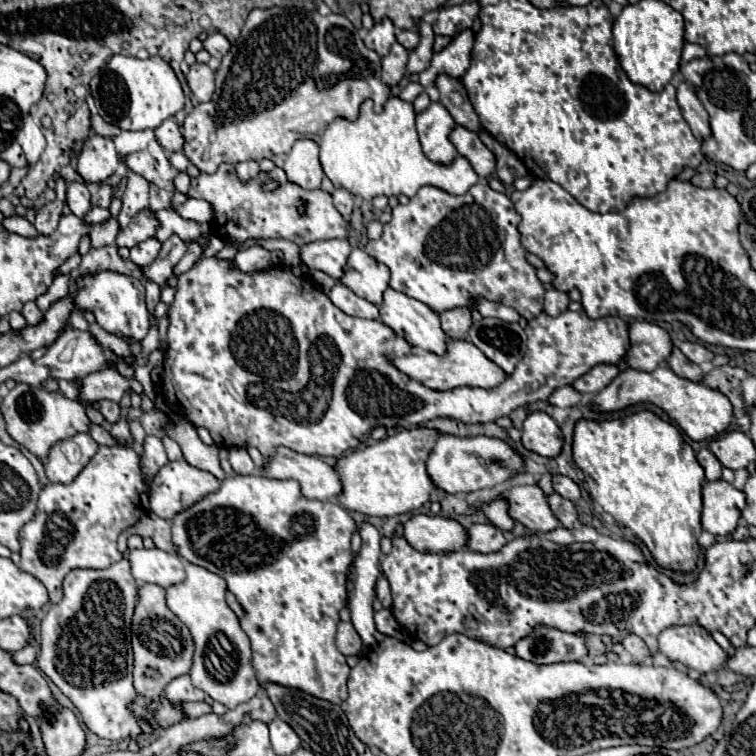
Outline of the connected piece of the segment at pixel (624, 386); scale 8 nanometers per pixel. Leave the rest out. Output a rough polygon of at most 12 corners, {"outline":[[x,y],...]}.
{"outline":[[668,367],[622,371],[590,401],[598,413],[658,405],[692,441],[726,431],[720,391]]}

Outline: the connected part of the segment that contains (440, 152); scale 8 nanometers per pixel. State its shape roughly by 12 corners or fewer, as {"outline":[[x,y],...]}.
{"outline":[[442,103],[416,115],[422,149],[436,163],[458,151],[448,133],[454,119]]}

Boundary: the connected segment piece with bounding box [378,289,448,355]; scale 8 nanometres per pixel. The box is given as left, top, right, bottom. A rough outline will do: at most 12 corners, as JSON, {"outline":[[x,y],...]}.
{"outline":[[388,289],[380,321],[412,347],[446,355],[430,307]]}

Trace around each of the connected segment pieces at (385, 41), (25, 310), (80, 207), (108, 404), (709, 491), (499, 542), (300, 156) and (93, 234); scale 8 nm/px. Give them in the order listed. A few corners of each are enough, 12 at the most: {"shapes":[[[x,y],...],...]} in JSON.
{"shapes":[[[390,19],[376,23],[364,43],[380,57],[388,55],[396,31]],[[34,301],[22,307],[22,317],[28,325],[42,319],[42,311]],[[70,183],[66,201],[76,217],[92,209],[84,183]],[[100,401],[100,413],[112,425],[120,421],[120,405]],[[724,479],[702,487],[702,529],[730,535],[744,493]],[[488,523],[468,529],[468,547],[494,553],[506,545],[504,533]],[[298,139],[286,155],[288,179],[318,189],[324,171],[318,143]],[[114,217],[92,225],[92,247],[114,245],[118,221]]]}

